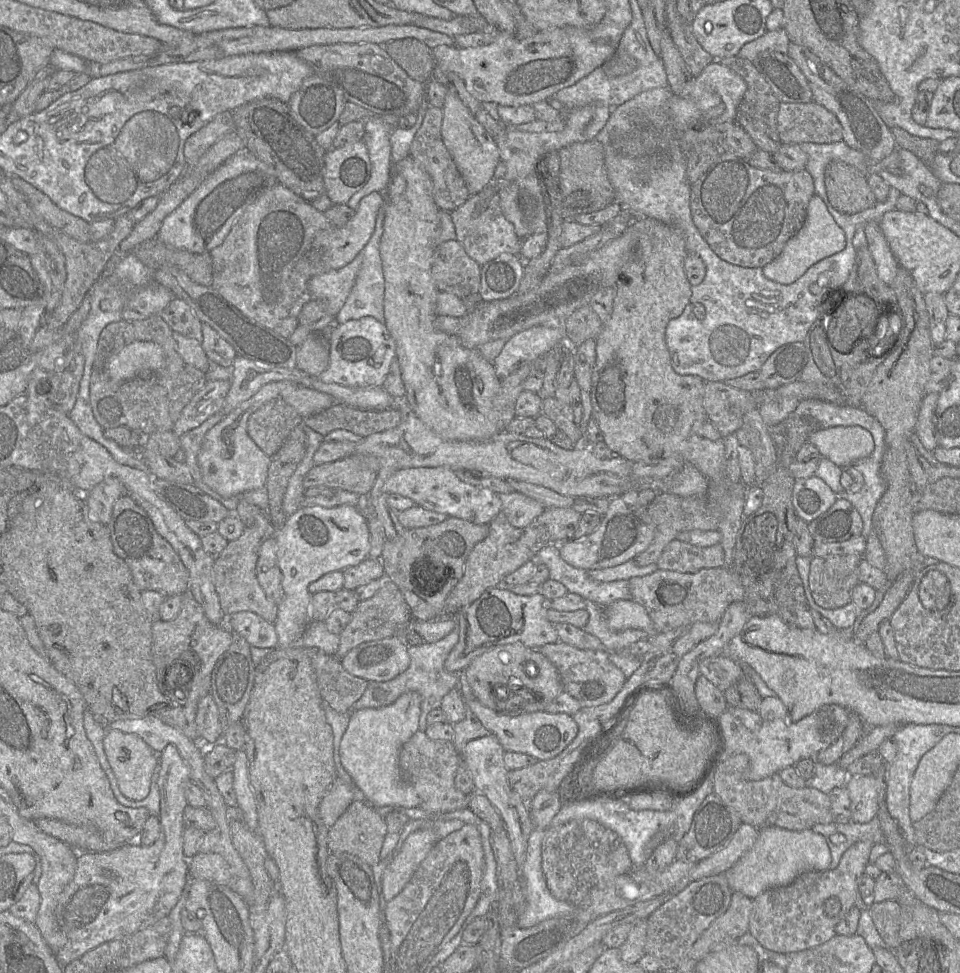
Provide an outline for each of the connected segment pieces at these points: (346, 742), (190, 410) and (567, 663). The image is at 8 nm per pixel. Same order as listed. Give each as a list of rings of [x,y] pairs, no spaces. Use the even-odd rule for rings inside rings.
[[[406,692],[391,705],[355,710],[342,737],[339,759],[353,783],[372,804],[384,807],[417,808],[421,800],[414,787],[402,776],[399,767],[400,749],[418,731],[421,695]]]
[[[207,380],[204,387],[195,394],[183,409],[172,431],[180,437],[200,426],[209,417],[220,413],[230,386],[231,382],[227,380]]]
[[[558,642],[543,646],[540,652],[556,667],[564,691],[576,699],[581,708],[609,703],[622,689],[627,679],[624,673],[610,661],[610,652],[606,649],[583,650]]]

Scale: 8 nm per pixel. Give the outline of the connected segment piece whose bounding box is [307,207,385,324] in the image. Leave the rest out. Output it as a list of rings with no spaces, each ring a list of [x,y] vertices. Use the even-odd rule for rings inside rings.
[[[379,209],[372,236],[362,251],[347,265],[312,277],[308,282],[310,300],[321,301],[327,312],[335,317],[335,324],[373,317],[384,324],[384,275],[380,257],[380,240],[383,234],[385,209]]]

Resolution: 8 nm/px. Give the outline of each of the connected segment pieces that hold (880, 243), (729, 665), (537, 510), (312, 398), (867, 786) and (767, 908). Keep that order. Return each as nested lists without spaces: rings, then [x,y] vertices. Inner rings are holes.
[[[870,221],[866,223],[864,230],[877,274],[884,283],[891,286],[899,264],[889,248],[878,222]]]
[[[723,655],[708,657],[699,663],[699,672],[721,691],[745,675],[741,665]]]
[[[517,491],[497,495],[502,502],[502,512],[509,523],[516,528],[531,525],[545,509],[536,500]]]
[[[297,384],[286,386],[281,391],[280,397],[303,418],[324,411],[335,403],[330,395]]]
[[[849,776],[845,787],[851,800],[851,822],[862,824],[877,817],[879,806],[886,796],[886,782],[883,776]]]
[[[858,841],[843,854],[837,868],[801,874],[788,886],[771,888],[752,899],[749,932],[763,949],[793,954],[822,945],[837,933],[836,925],[855,905],[859,879],[874,842]]]

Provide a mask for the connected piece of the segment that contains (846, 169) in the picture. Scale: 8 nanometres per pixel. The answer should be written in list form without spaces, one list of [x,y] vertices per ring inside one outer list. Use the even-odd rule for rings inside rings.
[[[832,161],[825,169],[825,186],[828,199],[832,206],[841,213],[852,215],[873,207],[876,203],[875,194],[868,185],[867,177],[871,174],[864,174],[854,166],[843,161]]]

